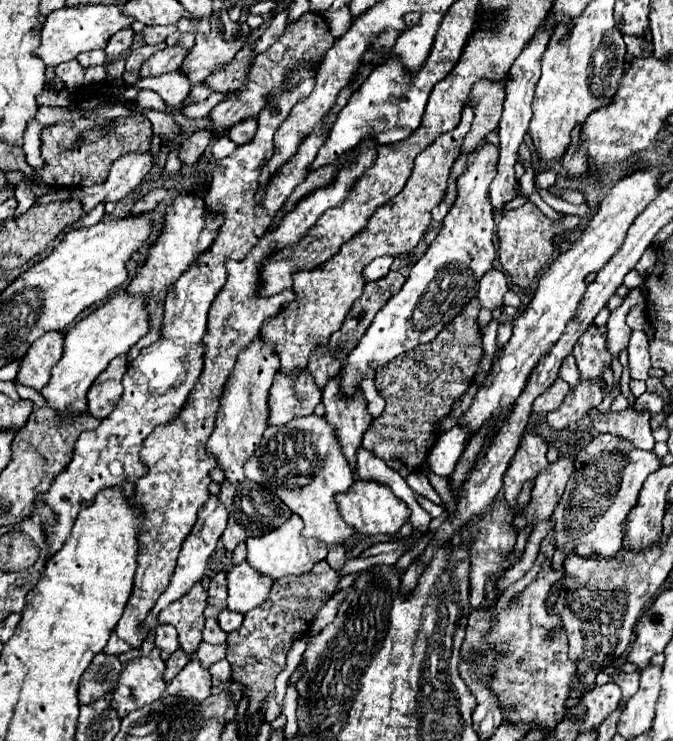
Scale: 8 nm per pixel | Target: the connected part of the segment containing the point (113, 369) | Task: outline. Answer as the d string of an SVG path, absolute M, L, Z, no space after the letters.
M125 354L117 356L109 362L107 370L99 374L99 378L93 382L89 388L87 400L89 400L89 414L97 420L103 420L109 416L109 412L115 408L117 400L121 398L123 386L121 386L121 376L127 370Z

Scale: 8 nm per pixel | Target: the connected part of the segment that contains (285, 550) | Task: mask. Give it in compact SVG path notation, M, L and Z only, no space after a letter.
M291 516L287 520L287 524L275 528L269 534L263 536L251 536L251 540L247 540L247 562L263 576L269 576L273 580L279 580L283 576L301 576L313 570L313 566L319 560L325 560L327 556L327 548L323 544L319 544L317 540L305 538L301 536L303 530L303 522L299 516Z

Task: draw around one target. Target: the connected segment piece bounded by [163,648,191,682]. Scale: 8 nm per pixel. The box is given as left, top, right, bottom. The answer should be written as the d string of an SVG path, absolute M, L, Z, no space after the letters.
M179 648L179 652L175 652L169 660L167 660L167 664L165 664L165 672L163 672L163 680L165 682L171 682L173 678L175 678L175 674L181 670L181 668L185 668L185 664L191 660L191 656L187 656L181 648Z

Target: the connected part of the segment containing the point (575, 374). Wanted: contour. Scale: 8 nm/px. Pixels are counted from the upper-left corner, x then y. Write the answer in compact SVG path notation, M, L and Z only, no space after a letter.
M569 354L565 360L563 360L563 366L559 370L559 378L563 378L569 386L575 386L579 384L579 368L575 364L575 358L572 354Z

